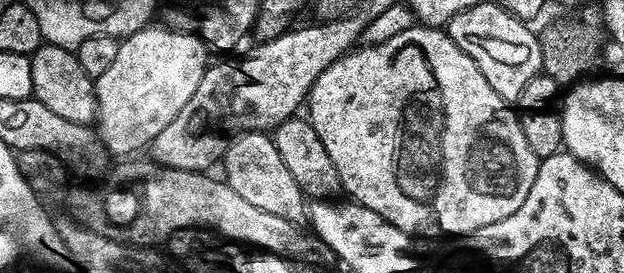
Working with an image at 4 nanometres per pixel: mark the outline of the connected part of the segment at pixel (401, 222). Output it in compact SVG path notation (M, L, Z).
M417 23L411 29L402 31L402 35L394 35L394 39L386 39L386 43L353 48L334 63L330 63L330 67L326 67L326 71L322 71L318 75L318 79L312 84L312 90L309 91L306 98L307 109L306 120L314 127L314 131L318 131L318 139L322 139L322 147L326 147L326 151L330 155L330 161L334 163L334 171L338 171L343 192L356 204L370 207L370 211L378 211L378 215L382 215L382 219L386 219L394 227L398 227L402 231L413 235L447 235L449 238L464 237L467 233L473 233L482 227L490 227L490 223L498 223L498 219L506 219L506 215L514 215L514 211L518 211L518 207L522 207L522 199L526 199L526 195L530 195L530 187L534 187L534 179L538 175L541 158L536 157L534 151L530 151L530 143L526 143L526 135L520 126L517 110L509 102L503 101L498 95L498 91L494 91L494 87L490 87L490 83L486 83L486 75L482 75L482 71L478 71L478 63L474 63L474 59L470 59L470 55L466 55L466 51L462 51L462 47L458 47L454 43L454 39L450 39L443 28L432 28L428 25Z

